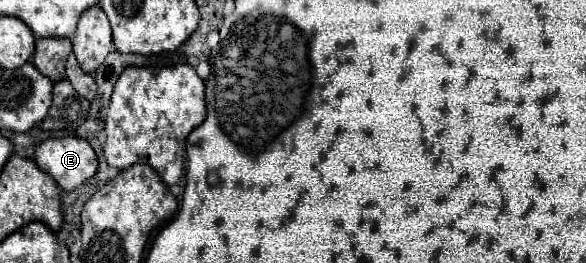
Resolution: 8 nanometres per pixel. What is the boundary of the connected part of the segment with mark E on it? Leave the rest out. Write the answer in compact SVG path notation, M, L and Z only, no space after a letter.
M47 139L35 149L35 163L55 177L63 191L73 191L97 173L97 155L85 139Z

